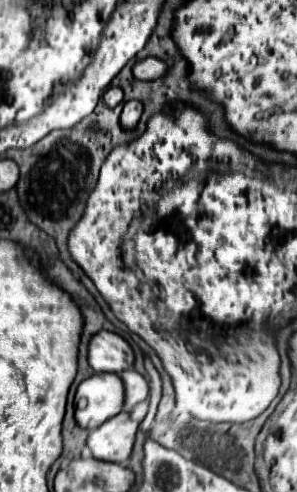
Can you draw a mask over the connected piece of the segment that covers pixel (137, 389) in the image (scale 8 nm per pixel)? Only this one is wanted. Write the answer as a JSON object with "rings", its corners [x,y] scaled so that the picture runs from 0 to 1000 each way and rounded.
{"rings":[[[418,754],[404,758],[418,783],[424,783],[424,827],[444,827],[498,807],[498,774],[465,754]]]}

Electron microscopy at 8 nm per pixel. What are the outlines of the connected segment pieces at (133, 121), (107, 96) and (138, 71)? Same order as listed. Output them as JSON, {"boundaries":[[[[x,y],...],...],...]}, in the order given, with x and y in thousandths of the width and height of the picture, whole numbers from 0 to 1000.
{"boundaries":[[[[431,205],[411,222],[404,254],[418,254],[418,262],[431,262],[431,266],[451,266],[465,246],[471,246],[471,234],[478,234],[478,209],[471,205]]],[[[370,177],[370,181],[357,181],[350,193],[343,193],[343,205],[350,205],[370,222],[384,222],[391,213],[411,209],[411,181],[404,181],[404,177]]],[[[492,116],[458,124],[458,132],[444,136],[444,152],[455,161],[532,161],[559,148],[559,132],[552,124],[525,120],[525,116]]]]}

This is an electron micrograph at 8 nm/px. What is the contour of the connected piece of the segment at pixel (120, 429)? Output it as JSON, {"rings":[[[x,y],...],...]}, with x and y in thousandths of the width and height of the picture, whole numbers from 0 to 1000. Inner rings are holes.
{"rings":[[[404,835],[391,848],[364,852],[350,864],[303,876],[296,909],[310,913],[310,925],[323,933],[424,941],[451,909],[458,876],[465,860],[444,856],[431,839]]]}

